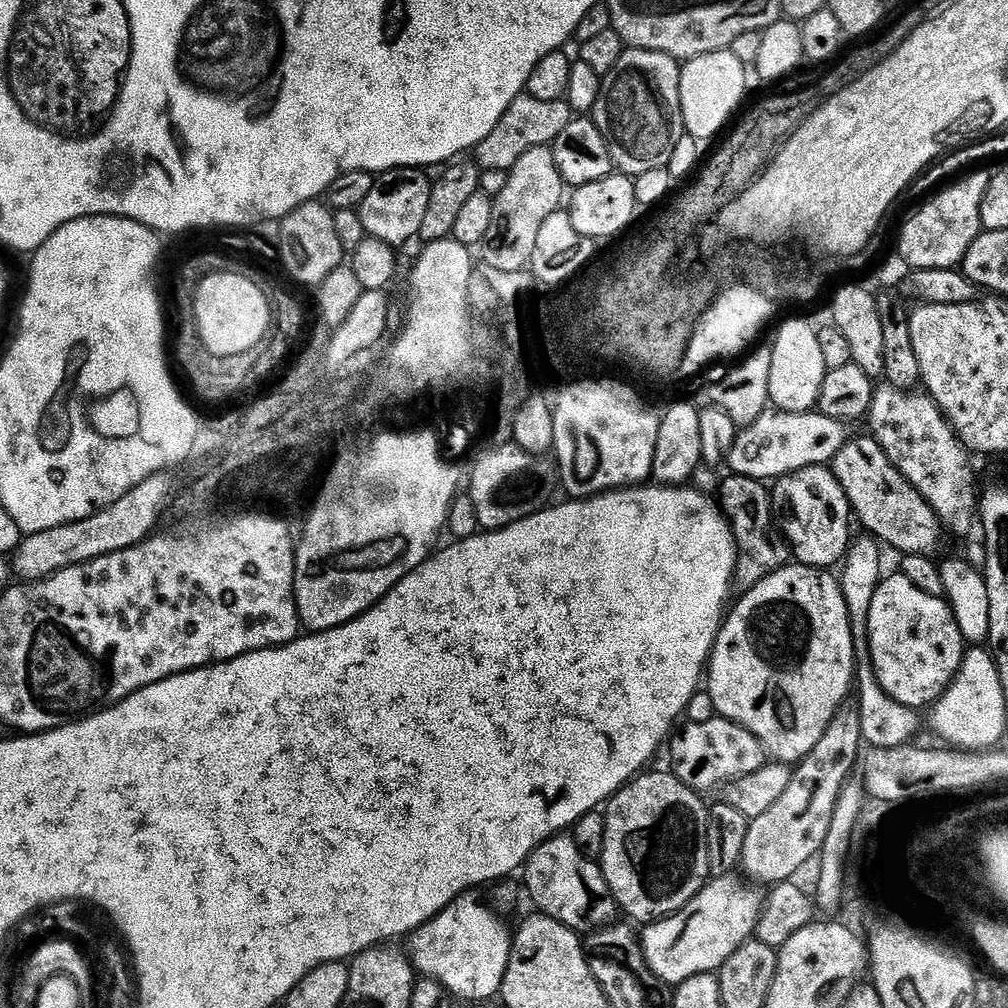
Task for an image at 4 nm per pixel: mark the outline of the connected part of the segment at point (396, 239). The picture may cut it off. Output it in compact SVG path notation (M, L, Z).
M392 168L389 172L379 173L370 195L358 209L365 237L393 246L408 244L412 239L415 241L422 230L432 186L427 171L418 168Z

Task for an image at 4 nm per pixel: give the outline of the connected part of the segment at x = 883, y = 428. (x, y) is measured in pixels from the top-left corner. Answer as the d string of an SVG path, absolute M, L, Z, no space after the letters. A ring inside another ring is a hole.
M884 382L877 387L872 394L872 408L869 410L866 420L872 423L870 435L877 440L890 462L903 476L913 484L922 494L925 502L932 507L939 518L945 533L953 532L956 536L968 536L974 528L974 517L978 512L978 492L972 486L972 464L970 453L958 437L956 431L950 426L950 422L944 417L943 410L938 407L927 391L905 390Z

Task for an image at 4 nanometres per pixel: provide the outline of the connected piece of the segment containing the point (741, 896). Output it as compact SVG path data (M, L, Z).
M724 874L721 880L715 880L705 884L704 889L673 916L663 916L660 920L651 921L645 927L648 929L640 936L640 948L644 951L644 961L648 963L648 969L665 985L675 986L698 974L715 973L724 965L726 958L734 954L734 950L753 939L756 923L760 921L760 914L764 911L765 893L760 893L761 889L751 883L744 885L742 881L735 880L732 874Z

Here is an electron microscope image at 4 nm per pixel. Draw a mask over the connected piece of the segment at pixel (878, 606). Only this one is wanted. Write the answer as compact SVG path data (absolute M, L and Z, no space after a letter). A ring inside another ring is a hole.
M902 574L895 575L896 576L885 575L883 579L881 579L878 590L874 594L874 602L870 602L870 614L868 615L866 629L868 629L868 652L872 655L872 668L876 671L874 680L875 683L883 688L887 696L897 700L899 704L904 704L907 708L913 710L921 710L920 708L924 707L927 709L929 706L934 705L940 696L951 686L952 680L955 678L956 672L959 670L960 664L965 656L966 641L960 632L956 616L952 613L947 599L926 594L926 590L918 590L918 586L914 586L914 582L910 582L910 578L906 578Z

